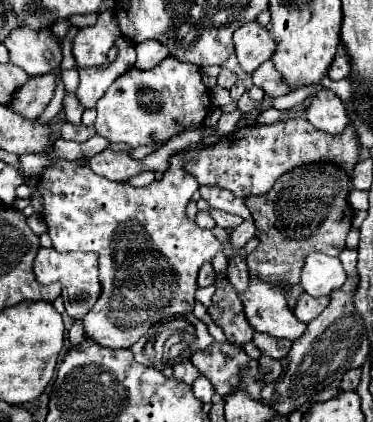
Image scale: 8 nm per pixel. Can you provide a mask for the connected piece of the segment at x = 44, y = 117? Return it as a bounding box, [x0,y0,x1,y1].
[38,69,65,123]

